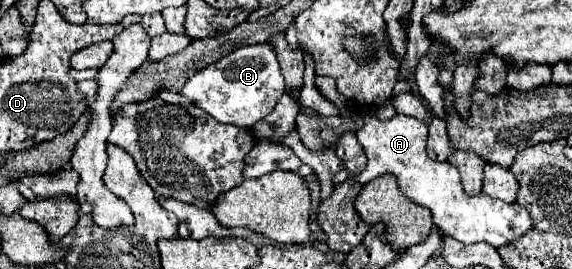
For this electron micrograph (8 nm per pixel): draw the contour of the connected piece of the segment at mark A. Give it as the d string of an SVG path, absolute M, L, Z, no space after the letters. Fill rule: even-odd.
M396 114L392 120L380 122L374 116L364 118L364 126L356 132L358 142L364 146L368 166L362 174L356 176L360 184L368 184L370 180L382 174L394 174L400 190L414 200L416 204L428 208L432 212L432 222L444 234L456 238L462 244L472 242L488 242L492 246L508 244L520 238L524 232L532 228L530 214L520 208L520 204L506 204L496 198L488 198L486 194L468 196L462 190L458 168L450 162L436 162L430 160L426 154L426 138L428 126L412 116Z

